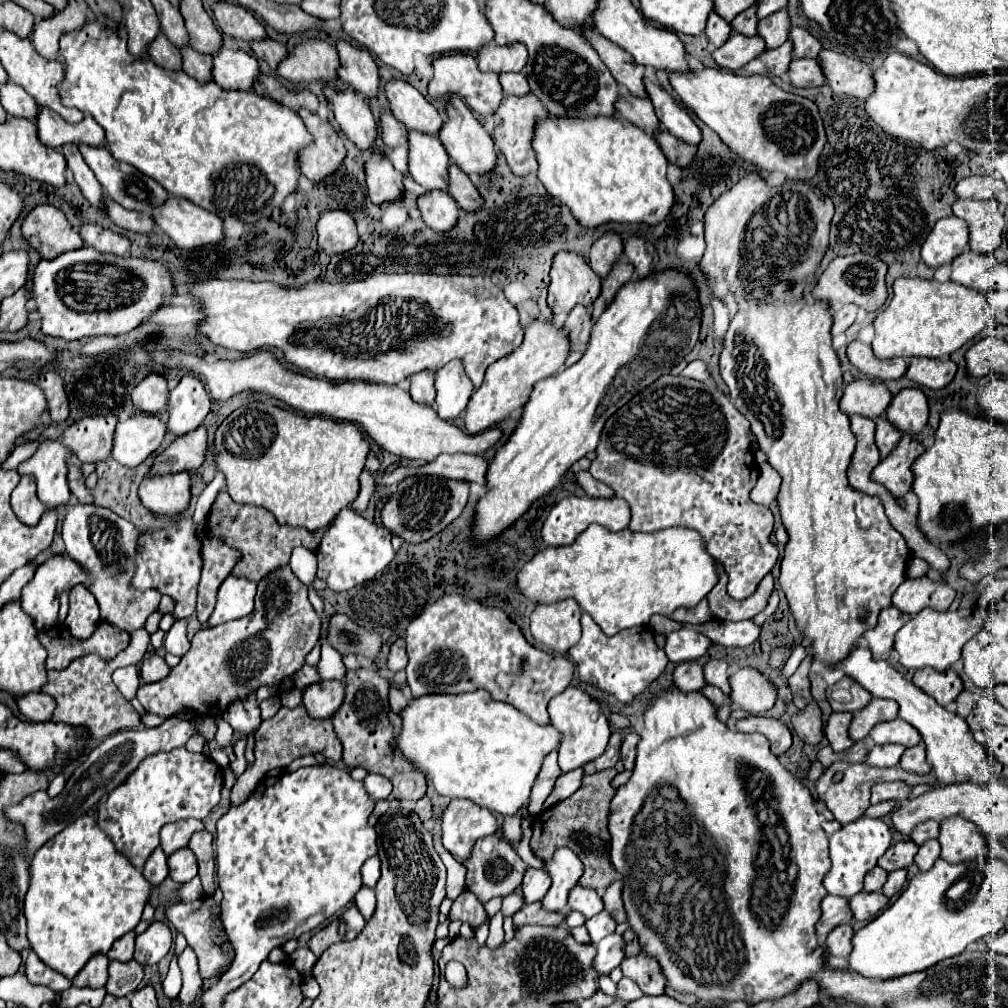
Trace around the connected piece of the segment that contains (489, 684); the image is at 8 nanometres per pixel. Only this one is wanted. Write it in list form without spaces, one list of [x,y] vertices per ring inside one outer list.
[[[442,595],[438,601],[428,605],[422,615],[418,615],[406,631],[406,645],[408,645],[408,657],[410,663],[406,667],[408,673],[408,687],[412,691],[412,699],[418,699],[422,695],[430,693],[448,693],[458,695],[466,691],[486,689],[490,691],[494,701],[504,701],[516,707],[518,711],[532,717],[536,723],[546,725],[548,719],[548,701],[564,691],[572,677],[574,677],[574,663],[566,657],[544,653],[536,647],[532,647],[520,627],[510,621],[510,617],[498,609],[498,607],[486,607],[484,603],[464,597],[464,595]]]

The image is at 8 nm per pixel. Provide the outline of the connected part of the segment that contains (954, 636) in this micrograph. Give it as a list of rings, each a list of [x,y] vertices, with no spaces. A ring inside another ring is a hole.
[[[980,607],[946,611],[946,613],[944,611],[940,613],[934,609],[922,609],[896,633],[894,651],[900,657],[898,663],[906,669],[934,667],[938,671],[946,671],[952,663],[960,659],[962,647],[980,631],[982,625],[984,625],[984,615]]]

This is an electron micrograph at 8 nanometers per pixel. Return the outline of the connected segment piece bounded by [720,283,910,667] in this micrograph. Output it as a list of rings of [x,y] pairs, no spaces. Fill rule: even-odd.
[[[772,283],[744,291],[724,337],[720,375],[730,389],[732,403],[750,421],[758,437],[758,447],[768,455],[768,463],[782,477],[778,505],[790,541],[786,543],[780,567],[780,587],[798,629],[804,637],[812,639],[810,651],[814,659],[834,667],[852,651],[864,631],[876,625],[878,613],[890,607],[896,587],[906,579],[910,551],[902,535],[890,525],[880,499],[860,493],[848,483],[846,469],[856,447],[856,437],[850,431],[848,415],[840,411],[844,389],[840,361],[830,335],[832,311],[824,301],[796,299],[792,289],[792,283]]]

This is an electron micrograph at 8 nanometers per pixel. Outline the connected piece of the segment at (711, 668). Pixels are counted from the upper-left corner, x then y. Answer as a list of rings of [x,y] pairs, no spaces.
[[[712,659],[704,665],[704,677],[710,685],[720,687],[724,693],[730,693],[730,683],[728,683],[728,663]]]

